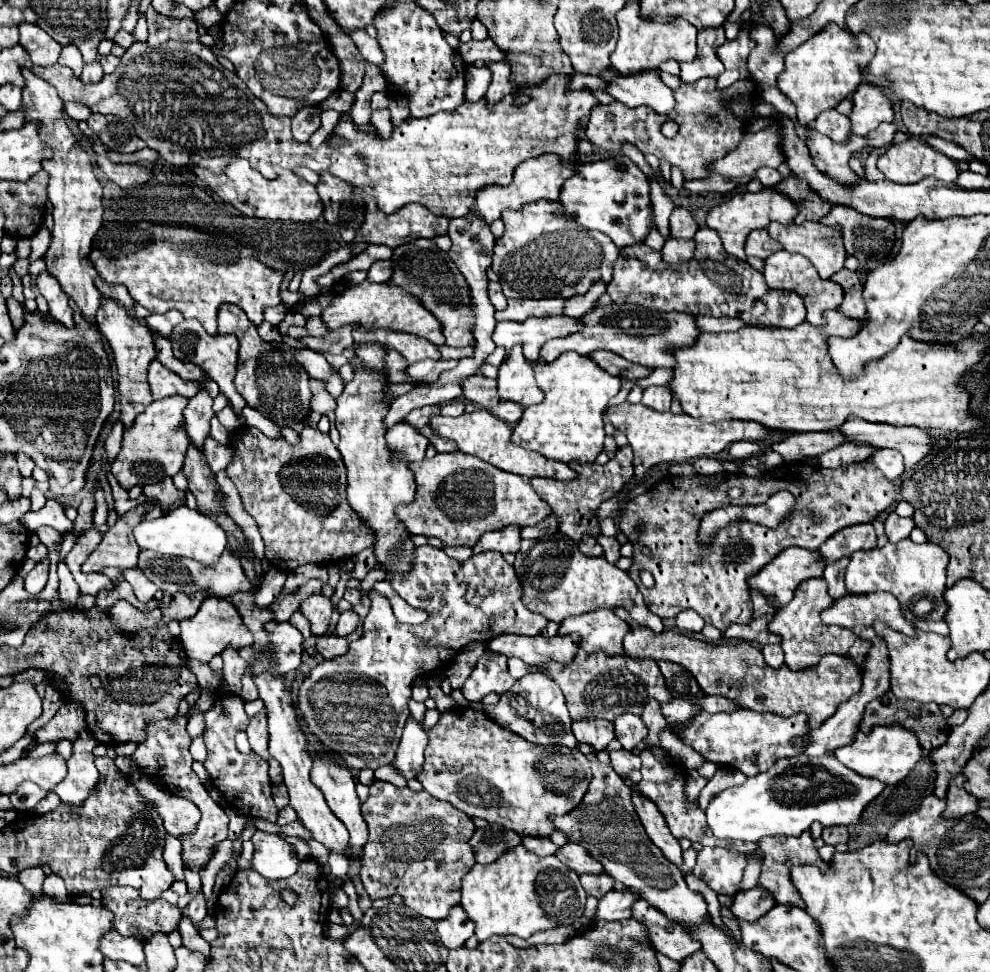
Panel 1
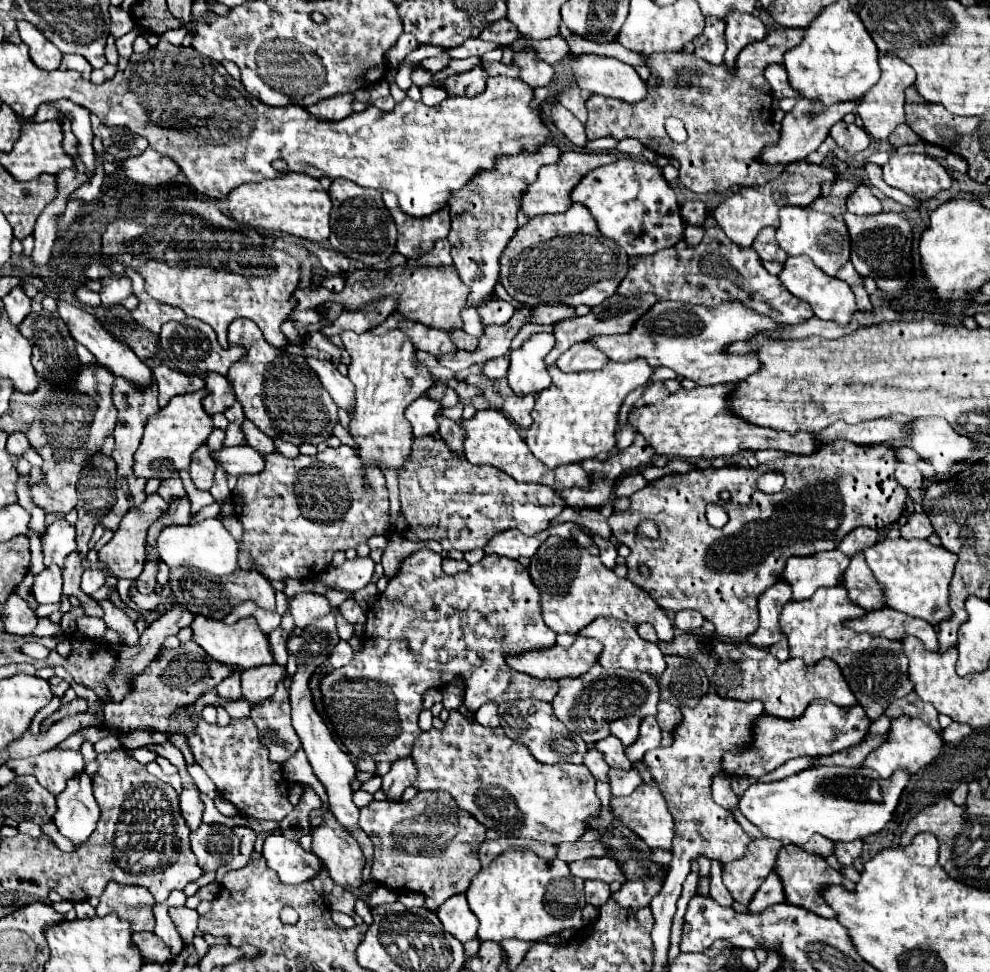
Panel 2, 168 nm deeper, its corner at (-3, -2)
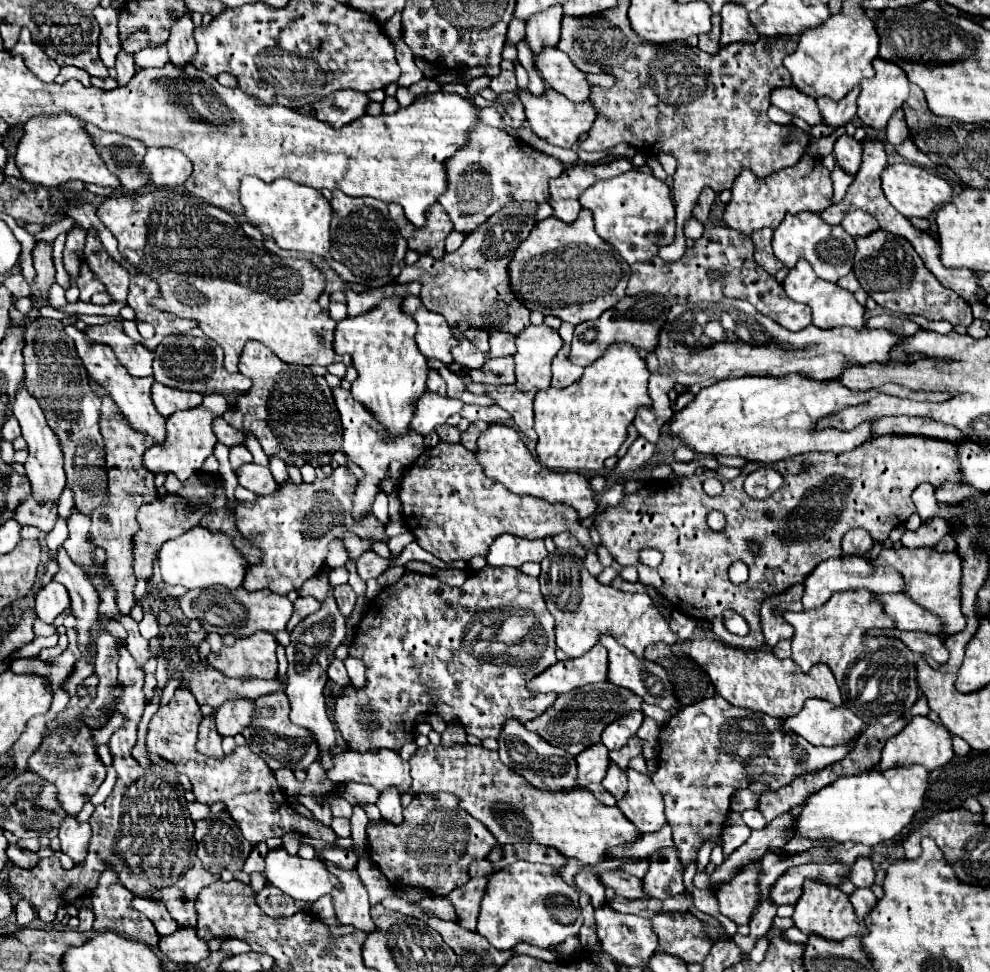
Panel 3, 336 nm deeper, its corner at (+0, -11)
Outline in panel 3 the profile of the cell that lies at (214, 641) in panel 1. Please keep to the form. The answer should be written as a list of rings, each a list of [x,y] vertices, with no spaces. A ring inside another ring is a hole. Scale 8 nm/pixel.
[[[256,631],[250,637],[238,639],[230,647],[222,647],[220,655],[210,653],[208,665],[228,677],[260,677],[276,679],[276,639],[272,633]]]

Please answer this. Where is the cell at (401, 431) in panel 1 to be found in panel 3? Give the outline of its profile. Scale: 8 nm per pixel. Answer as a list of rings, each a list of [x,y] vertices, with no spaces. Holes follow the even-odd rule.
[[[424,393],[420,397],[420,403],[416,403],[416,413],[412,417],[410,429],[426,437],[436,427],[444,425],[451,415],[459,413],[463,405],[464,403],[459,399],[436,395],[436,393]]]

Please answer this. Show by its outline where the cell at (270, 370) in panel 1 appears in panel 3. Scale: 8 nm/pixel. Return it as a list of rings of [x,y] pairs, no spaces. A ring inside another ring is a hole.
[[[256,341],[244,345],[238,369],[252,379],[252,387],[236,395],[222,417],[240,431],[250,429],[266,455],[276,455],[284,459],[284,463],[302,467],[304,463],[320,463],[324,455],[342,451],[340,415],[332,399],[332,389],[328,389],[324,377],[314,375],[308,367],[280,361]]]

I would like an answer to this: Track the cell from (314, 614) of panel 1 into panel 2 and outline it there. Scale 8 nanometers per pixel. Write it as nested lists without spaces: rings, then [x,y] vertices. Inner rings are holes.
[[[305,592],[305,594],[297,594],[295,598],[291,598],[291,616],[295,620],[295,626],[299,628],[315,622],[319,616],[327,612],[331,612],[331,606],[327,598],[321,594]]]

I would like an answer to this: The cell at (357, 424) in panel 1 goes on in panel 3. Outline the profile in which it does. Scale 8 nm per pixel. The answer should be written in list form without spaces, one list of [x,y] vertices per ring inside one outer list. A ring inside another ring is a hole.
[[[396,297],[384,299],[376,309],[364,315],[352,319],[346,317],[334,331],[334,351],[338,355],[350,355],[352,365],[358,371],[350,393],[382,425],[386,431],[382,437],[384,443],[394,443],[398,437],[408,433],[414,403],[426,393],[426,379],[430,371],[414,341],[416,323],[400,311],[400,303],[402,301]]]

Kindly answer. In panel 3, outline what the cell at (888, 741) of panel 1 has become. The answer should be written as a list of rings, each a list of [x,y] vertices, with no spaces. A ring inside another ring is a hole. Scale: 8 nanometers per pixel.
[[[914,717],[896,737],[888,739],[888,743],[882,749],[882,759],[878,769],[888,771],[892,767],[912,767],[912,765],[922,765],[928,771],[946,765],[952,759],[952,739],[950,731],[944,725],[932,723],[928,717]]]

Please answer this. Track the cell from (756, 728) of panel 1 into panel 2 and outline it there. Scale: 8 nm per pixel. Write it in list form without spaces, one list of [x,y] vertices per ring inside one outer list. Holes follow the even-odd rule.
[[[819,698],[819,702],[811,702],[811,706],[807,706],[807,710],[801,714],[801,718],[785,720],[785,718],[767,716],[767,714],[757,718],[757,722],[753,726],[751,748],[747,748],[747,752],[741,752],[741,754],[727,752],[721,760],[721,766],[729,776],[759,778],[759,776],[775,770],[789,758],[829,756],[843,748],[855,746],[865,738],[865,734],[869,732],[869,726],[871,726],[871,720],[867,718],[865,710],[859,704],[857,706],[835,706],[833,702]]]

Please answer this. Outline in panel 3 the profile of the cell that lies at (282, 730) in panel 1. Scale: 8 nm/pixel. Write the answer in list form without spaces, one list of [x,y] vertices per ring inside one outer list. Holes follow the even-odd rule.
[[[320,859],[328,871],[332,871],[338,881],[342,883],[340,889],[332,891],[332,901],[336,909],[336,919],[344,925],[354,925],[356,929],[364,933],[372,933],[376,929],[372,917],[370,917],[370,903],[364,883],[358,877],[356,867],[354,869],[342,869],[332,861]]]

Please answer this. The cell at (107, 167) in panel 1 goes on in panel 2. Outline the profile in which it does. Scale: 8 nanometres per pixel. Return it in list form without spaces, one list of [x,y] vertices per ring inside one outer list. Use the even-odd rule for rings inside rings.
[[[147,148],[141,156],[123,162],[123,170],[129,180],[141,186],[167,186],[181,172],[179,164],[157,150]]]

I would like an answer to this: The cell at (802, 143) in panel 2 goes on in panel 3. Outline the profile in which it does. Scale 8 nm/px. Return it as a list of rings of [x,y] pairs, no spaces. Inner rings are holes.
[[[856,87],[856,91],[846,95],[840,103],[832,103],[830,99],[818,99],[822,123],[836,131],[836,129],[844,127],[848,121],[852,121],[856,117],[856,97],[858,97],[858,93],[860,93],[860,87]]]

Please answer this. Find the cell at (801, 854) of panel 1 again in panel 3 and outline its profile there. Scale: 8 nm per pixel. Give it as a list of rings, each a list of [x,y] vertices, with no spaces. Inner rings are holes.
[[[806,879],[804,887],[802,887],[802,897],[798,899],[796,907],[794,907],[794,925],[802,931],[802,933],[816,933],[820,937],[826,937],[826,939],[834,939],[834,941],[840,941],[840,939],[846,939],[850,935],[864,935],[866,933],[866,925],[864,921],[856,915],[850,899],[846,893],[842,893],[838,887],[834,885],[828,885],[828,883],[822,883],[822,881],[812,881],[812,879]]]

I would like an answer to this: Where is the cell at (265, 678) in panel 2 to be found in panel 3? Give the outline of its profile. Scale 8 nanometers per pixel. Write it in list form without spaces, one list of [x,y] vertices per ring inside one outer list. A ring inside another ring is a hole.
[[[230,699],[216,709],[216,727],[220,735],[236,735],[242,733],[254,715],[254,701],[252,699]]]

